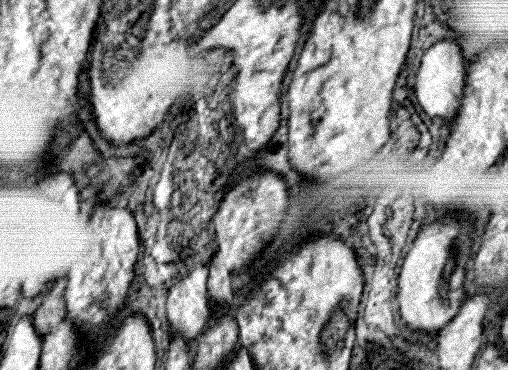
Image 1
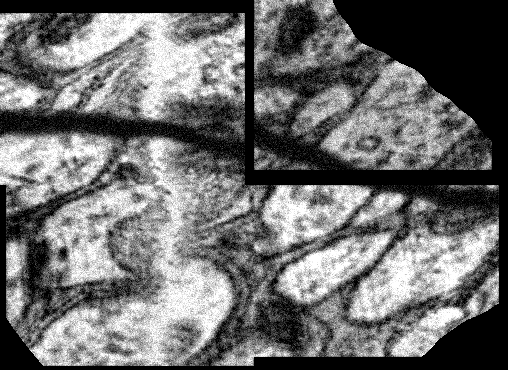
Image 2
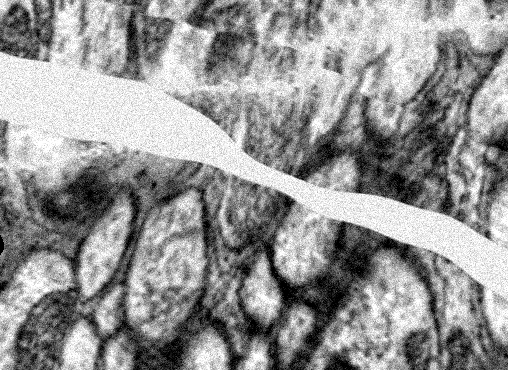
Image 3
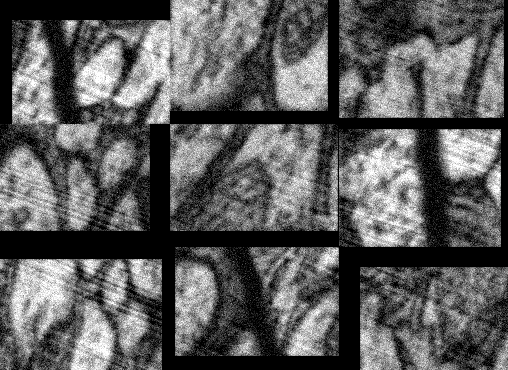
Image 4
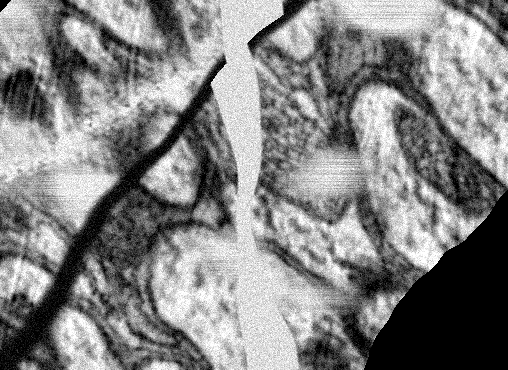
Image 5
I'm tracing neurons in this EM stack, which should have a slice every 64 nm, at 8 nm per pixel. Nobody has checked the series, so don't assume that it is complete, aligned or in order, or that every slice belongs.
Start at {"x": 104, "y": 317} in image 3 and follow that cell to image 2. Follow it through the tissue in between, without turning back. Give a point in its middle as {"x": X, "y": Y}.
{"x": 386, "y": 198}

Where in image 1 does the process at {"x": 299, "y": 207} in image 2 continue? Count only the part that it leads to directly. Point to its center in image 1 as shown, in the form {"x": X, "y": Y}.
{"x": 104, "y": 265}

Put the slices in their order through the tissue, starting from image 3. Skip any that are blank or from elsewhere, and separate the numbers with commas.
3, 5, 1, 2, 4

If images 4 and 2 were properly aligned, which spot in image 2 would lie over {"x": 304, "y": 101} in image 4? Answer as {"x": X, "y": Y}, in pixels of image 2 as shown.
{"x": 214, "y": 290}

